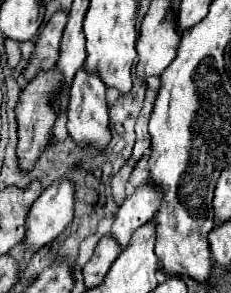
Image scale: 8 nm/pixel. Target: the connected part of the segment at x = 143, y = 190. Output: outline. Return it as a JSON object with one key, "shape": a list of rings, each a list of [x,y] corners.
{"shape":[[[143,183],[135,189],[133,195],[125,199],[125,203],[119,207],[115,215],[115,223],[111,227],[111,235],[119,241],[121,247],[125,247],[137,227],[147,223],[155,217],[157,205],[161,205],[161,193],[153,189],[153,185]]]}

